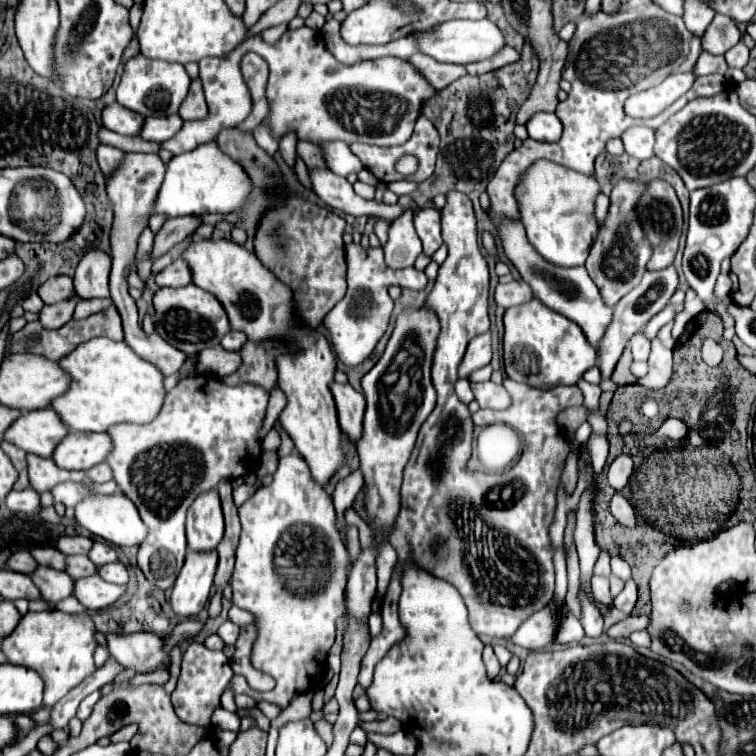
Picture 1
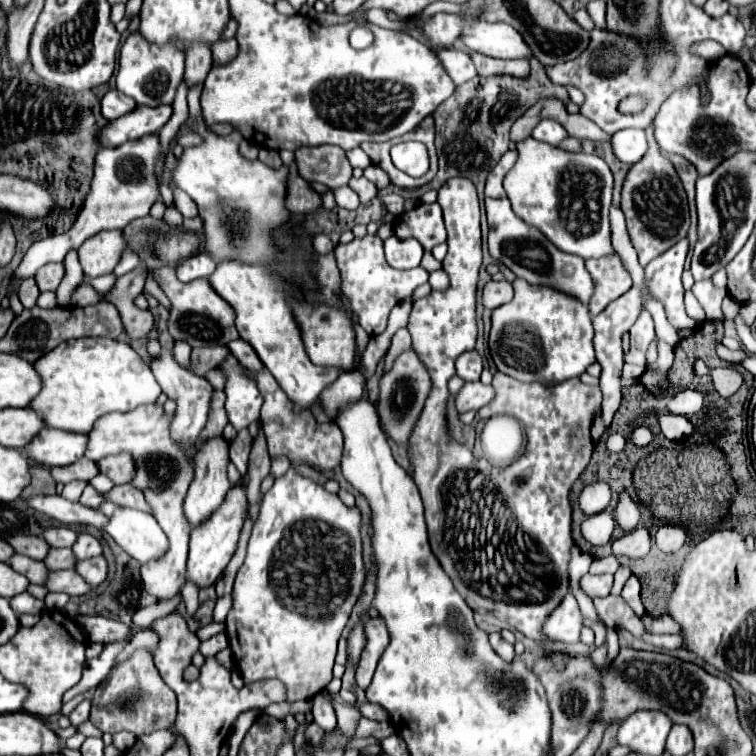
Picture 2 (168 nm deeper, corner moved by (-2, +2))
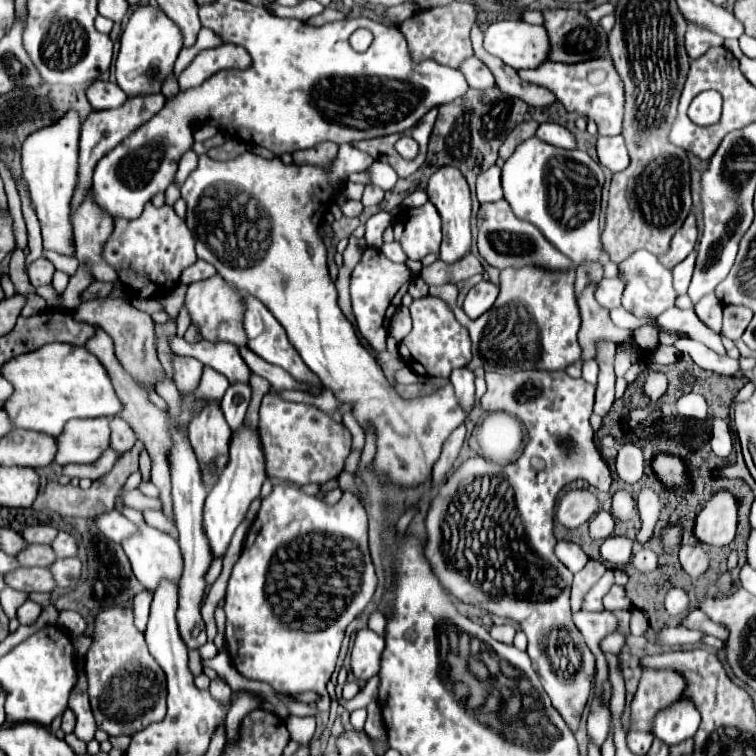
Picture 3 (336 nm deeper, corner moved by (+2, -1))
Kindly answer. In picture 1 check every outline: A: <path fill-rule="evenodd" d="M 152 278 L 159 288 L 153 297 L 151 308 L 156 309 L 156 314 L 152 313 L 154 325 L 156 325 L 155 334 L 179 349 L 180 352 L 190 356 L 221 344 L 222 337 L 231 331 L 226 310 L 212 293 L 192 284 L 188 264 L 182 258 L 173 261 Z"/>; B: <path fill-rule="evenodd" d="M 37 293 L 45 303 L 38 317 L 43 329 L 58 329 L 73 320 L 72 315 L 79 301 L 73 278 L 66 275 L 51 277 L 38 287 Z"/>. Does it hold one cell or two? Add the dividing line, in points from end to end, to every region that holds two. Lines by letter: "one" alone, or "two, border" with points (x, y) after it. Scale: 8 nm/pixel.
A: two, border (190, 282), (184, 286), (161, 286), (159, 288)
B: two, border (76, 296), (68, 300), (61, 300), (55, 304), (45, 305)

